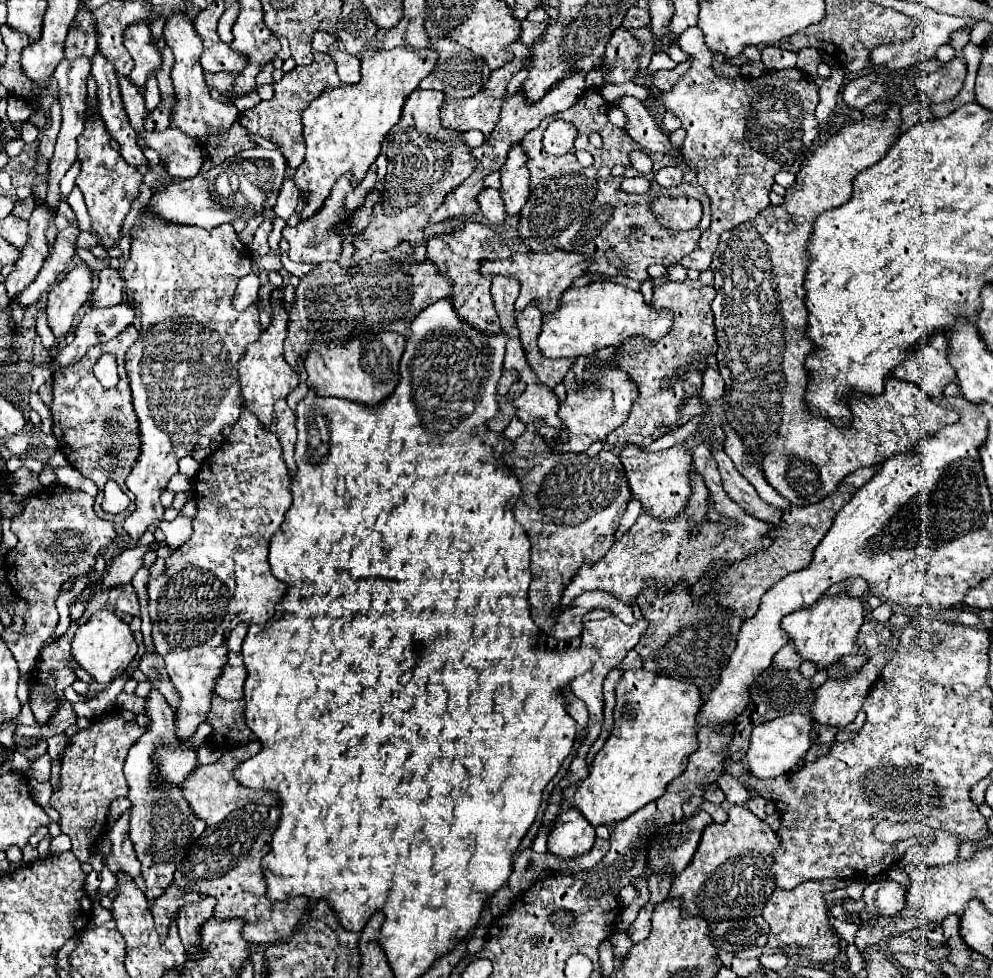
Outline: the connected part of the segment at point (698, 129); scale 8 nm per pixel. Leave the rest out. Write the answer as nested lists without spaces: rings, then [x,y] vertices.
[[[697,26],[685,30],[679,36],[678,45],[694,60],[687,74],[681,76],[669,92],[655,95],[647,85],[637,85],[632,81],[608,84],[601,92],[608,102],[614,102],[621,96],[633,96],[639,100],[659,98],[665,110],[683,122],[687,136],[683,140],[681,156],[695,170],[697,182],[705,188],[711,200],[713,218],[711,226],[701,234],[699,246],[687,254],[681,264],[703,272],[711,264],[719,236],[745,220],[753,220],[771,204],[769,192],[775,184],[775,174],[781,170],[797,174],[811,144],[827,130],[829,124],[817,122],[815,108],[819,102],[819,88],[797,68],[783,72],[769,70],[759,78],[739,76],[735,80],[727,80],[723,76],[715,76],[711,68],[713,56],[707,50],[702,30]]]

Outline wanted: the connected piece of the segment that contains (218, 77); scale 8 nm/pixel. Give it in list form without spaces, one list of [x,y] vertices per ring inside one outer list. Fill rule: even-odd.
[[[205,74],[207,86],[215,88],[219,94],[231,90],[231,80],[235,80],[235,74]]]

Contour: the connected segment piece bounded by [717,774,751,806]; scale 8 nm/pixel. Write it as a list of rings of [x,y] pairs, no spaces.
[[[723,774],[717,782],[719,782],[719,788],[725,792],[727,802],[731,802],[731,804],[743,806],[751,798],[749,790],[735,776],[731,776],[731,774]]]

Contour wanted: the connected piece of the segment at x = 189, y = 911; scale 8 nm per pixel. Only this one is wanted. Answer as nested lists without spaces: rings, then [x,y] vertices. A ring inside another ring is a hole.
[[[203,896],[199,902],[195,902],[193,906],[183,906],[183,912],[179,912],[177,928],[189,960],[201,960],[205,954],[201,948],[199,932],[201,926],[213,916],[213,906],[215,906],[215,898]]]

